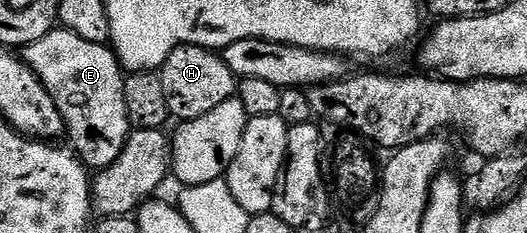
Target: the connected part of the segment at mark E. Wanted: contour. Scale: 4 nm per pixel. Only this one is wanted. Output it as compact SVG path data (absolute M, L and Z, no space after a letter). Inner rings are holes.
M56 28L41 36L41 40L22 47L21 57L45 84L49 96L53 96L53 104L57 104L57 112L61 112L63 123L67 125L66 137L71 138L70 145L79 161L95 172L109 168L109 164L121 156L121 148L125 148L127 137L132 132L125 112L125 71L119 65L119 57L115 55L114 49L101 42L81 40L81 36L73 32Z

